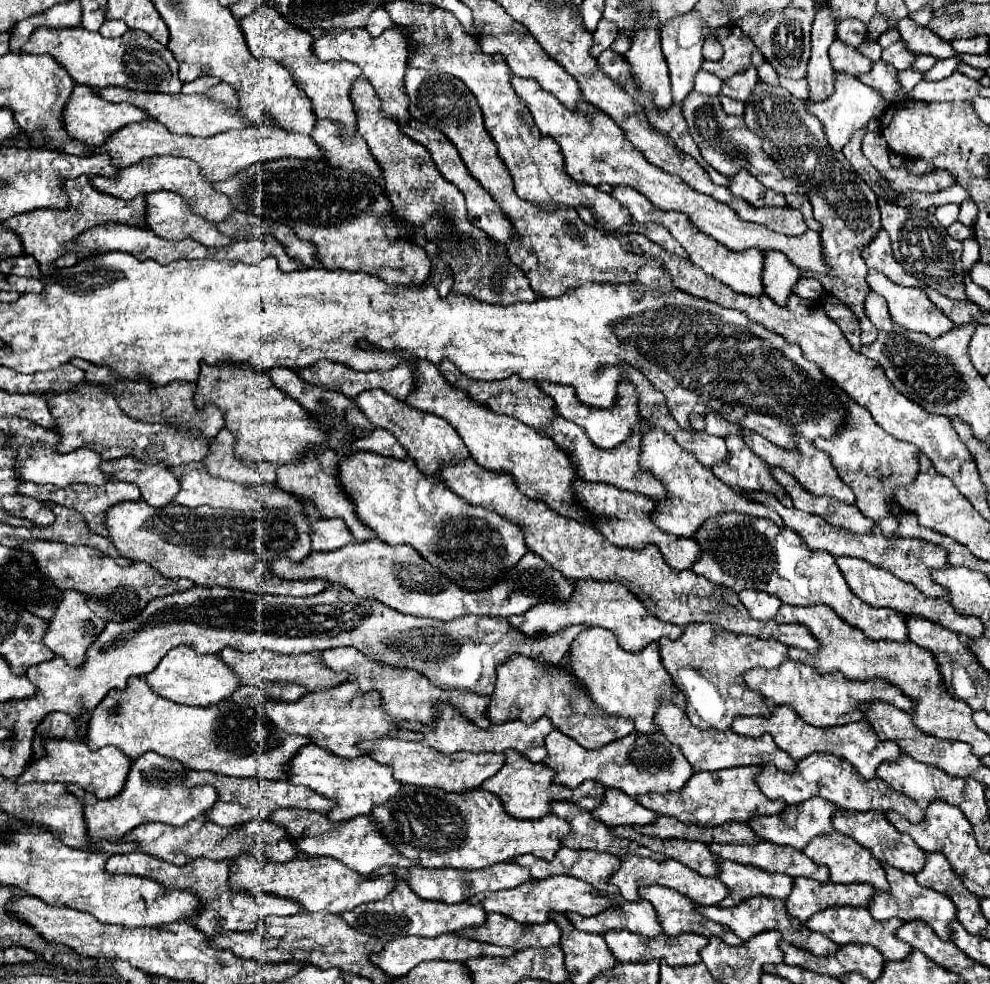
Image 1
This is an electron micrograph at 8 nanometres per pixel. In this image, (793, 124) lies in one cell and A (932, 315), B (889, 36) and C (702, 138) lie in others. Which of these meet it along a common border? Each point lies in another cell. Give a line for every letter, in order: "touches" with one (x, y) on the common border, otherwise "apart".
A: touches (867, 282)
B: apart
C: touches (771, 156)

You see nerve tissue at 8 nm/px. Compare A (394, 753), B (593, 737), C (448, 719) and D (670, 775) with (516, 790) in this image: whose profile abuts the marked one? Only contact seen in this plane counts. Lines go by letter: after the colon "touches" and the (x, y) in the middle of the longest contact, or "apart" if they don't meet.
A: touches (497, 772)
B: apart
C: touches (523, 755)
D: touches (569, 786)

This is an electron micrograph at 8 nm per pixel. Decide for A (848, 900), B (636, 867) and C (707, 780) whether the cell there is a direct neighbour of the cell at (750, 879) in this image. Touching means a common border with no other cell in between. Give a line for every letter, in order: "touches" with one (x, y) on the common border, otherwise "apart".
A: touches (791, 890)
B: touches (725, 887)
C: apart

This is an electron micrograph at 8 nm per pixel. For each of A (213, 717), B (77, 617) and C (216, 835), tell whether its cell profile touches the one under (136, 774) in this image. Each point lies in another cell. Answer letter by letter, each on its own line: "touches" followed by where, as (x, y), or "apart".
A: touches (164, 756)
B: apart
C: touches (162, 822)

